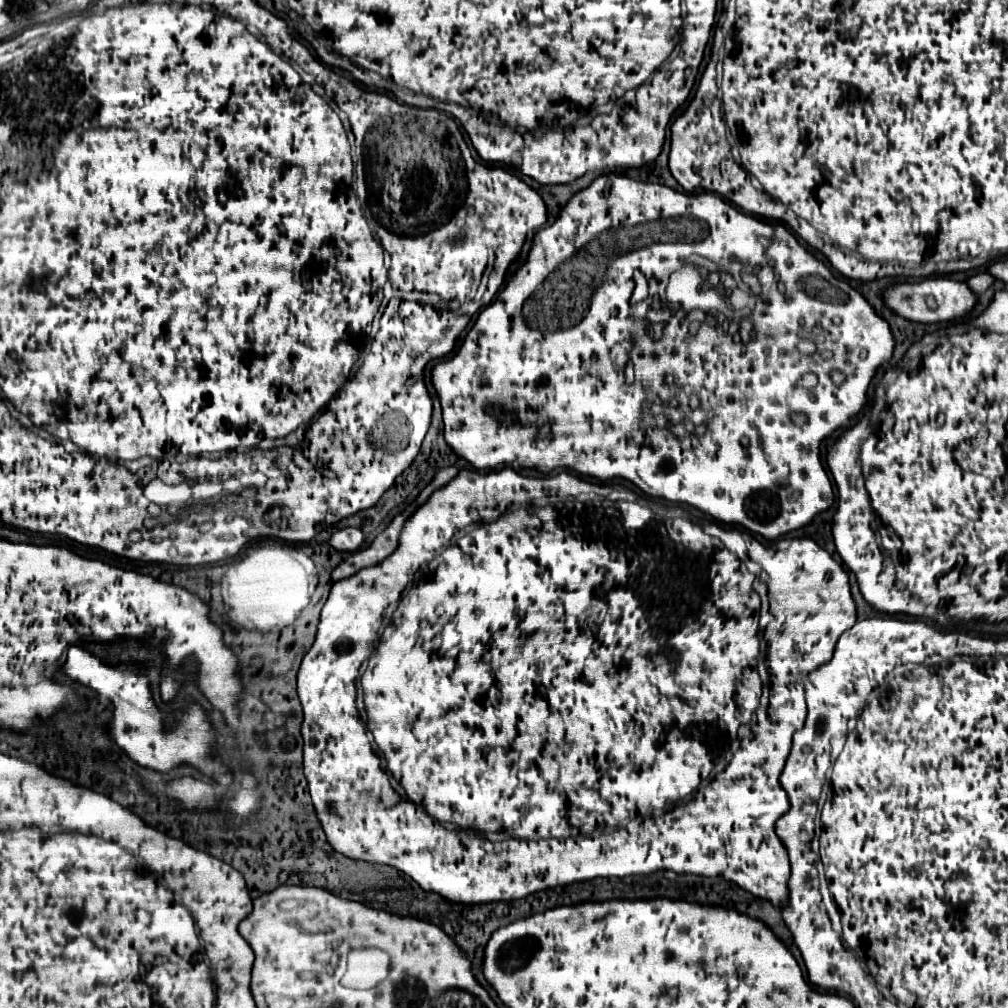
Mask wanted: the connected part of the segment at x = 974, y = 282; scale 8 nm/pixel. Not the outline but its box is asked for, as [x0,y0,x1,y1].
[967,272,995,294]

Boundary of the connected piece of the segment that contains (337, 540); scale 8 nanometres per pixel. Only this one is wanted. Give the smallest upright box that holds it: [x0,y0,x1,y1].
[329,528,365,552]

